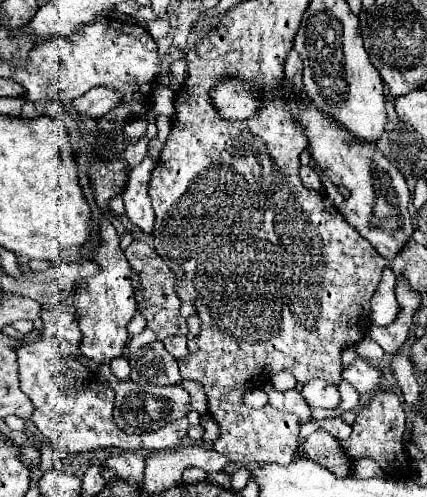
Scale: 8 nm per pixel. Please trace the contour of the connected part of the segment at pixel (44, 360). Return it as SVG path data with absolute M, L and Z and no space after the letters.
M49 311L45 317L45 331L43 339L33 343L33 345L23 345L17 351L17 361L19 361L19 387L21 391L35 403L35 413L31 421L37 425L41 435L49 441L55 450L55 459L61 455L71 455L71 453L83 453L83 451L95 451L95 449L107 449L107 447L119 447L123 451L137 451L137 449L147 449L147 451L165 451L165 449L175 449L181 440L187 435L188 420L177 419L173 423L167 423L161 427L161 431L151 431L145 435L127 435L113 423L113 399L115 393L109 385L99 383L96 379L91 379L94 374L88 368L79 363L79 355L82 356L79 343L81 343L81 329L77 323L77 317L69 311Z

